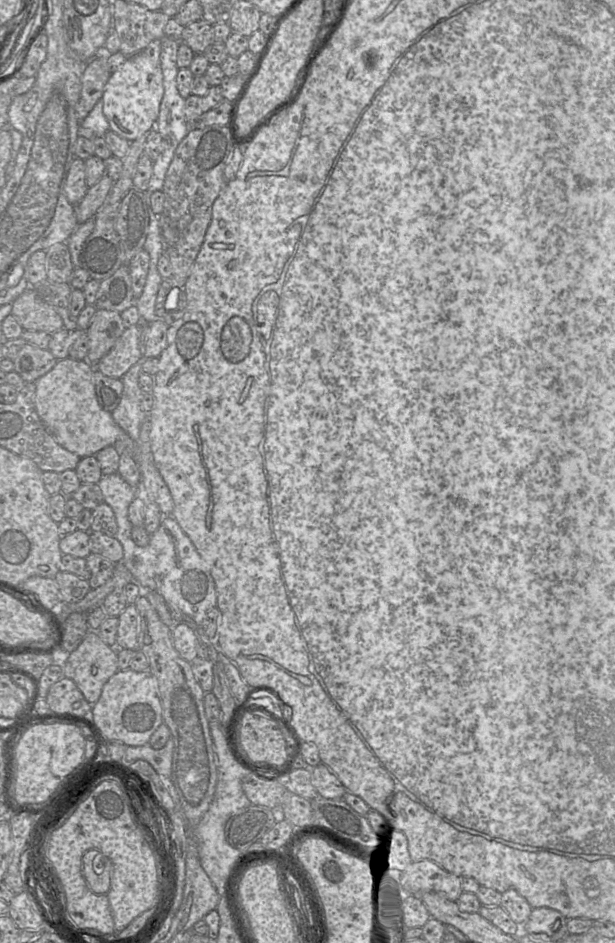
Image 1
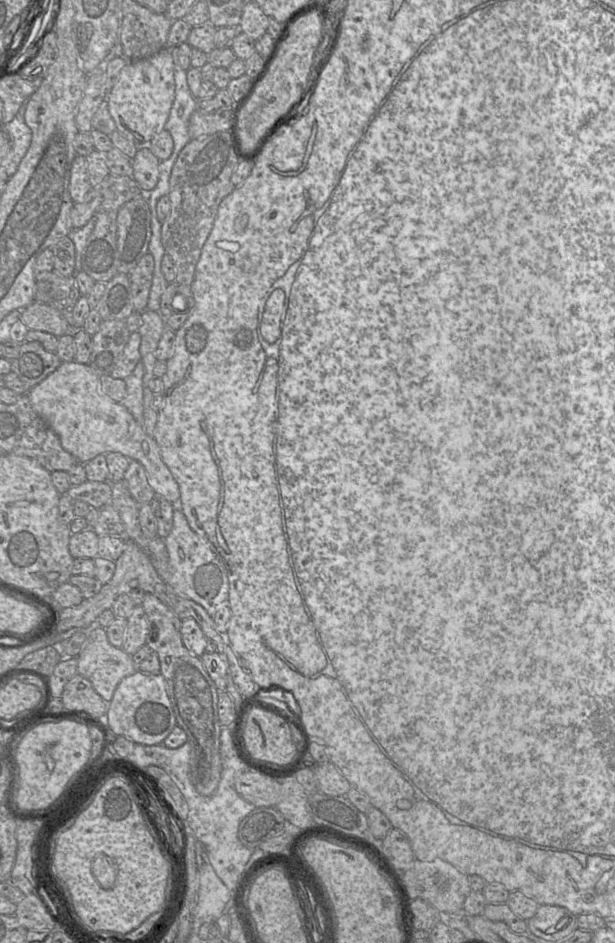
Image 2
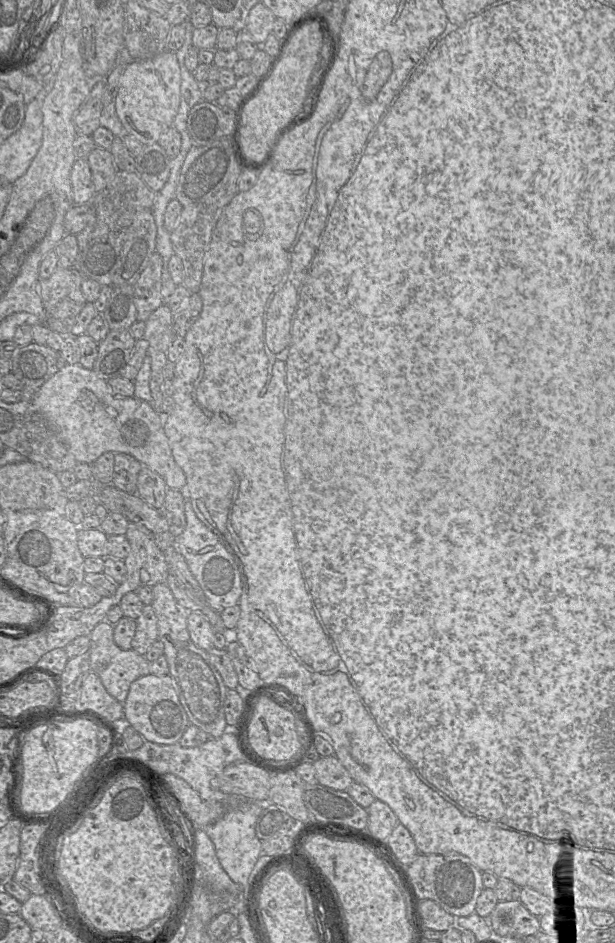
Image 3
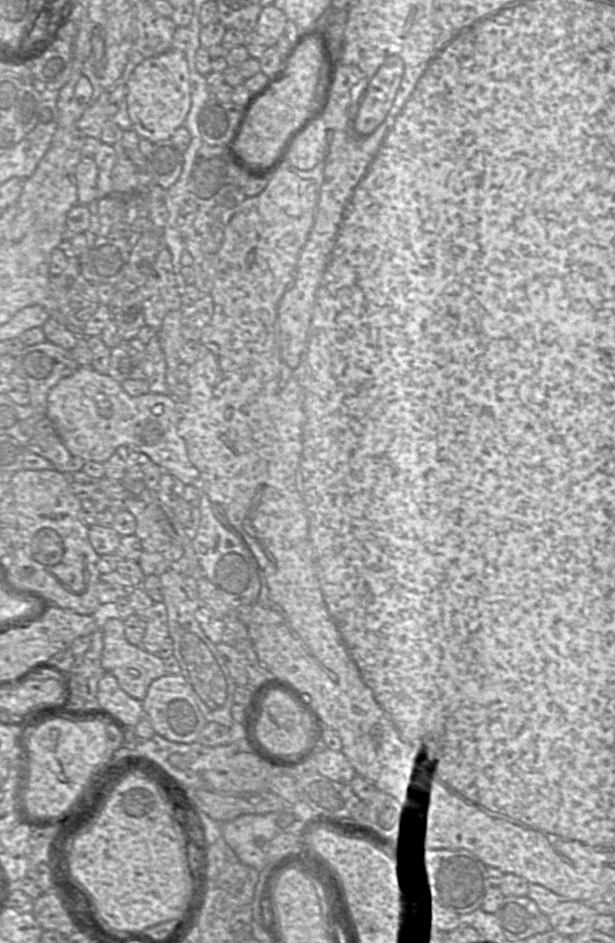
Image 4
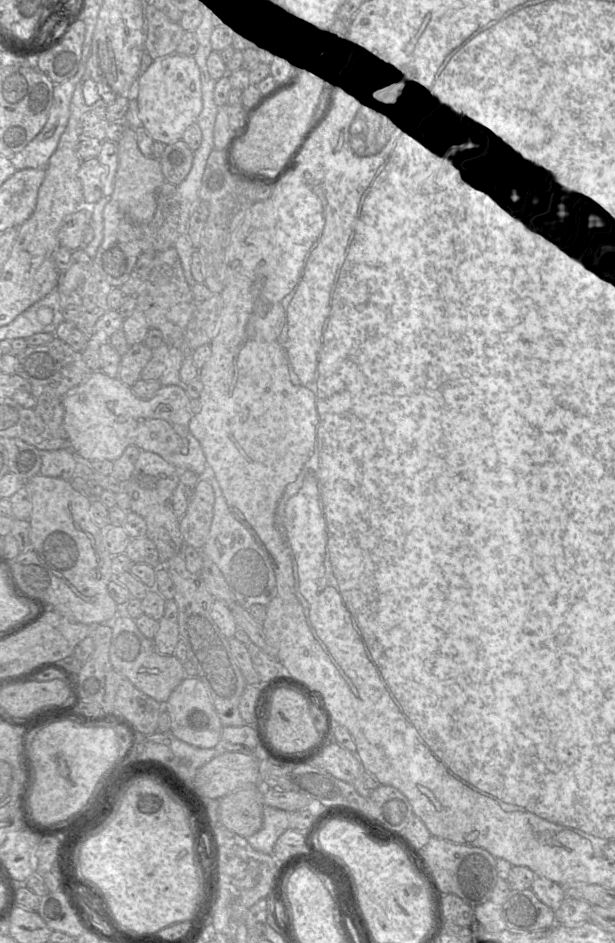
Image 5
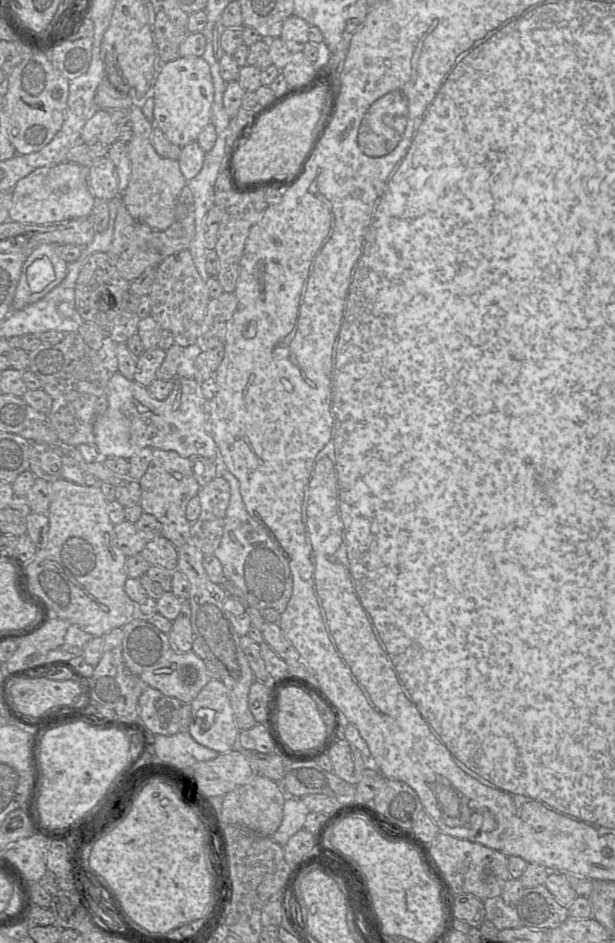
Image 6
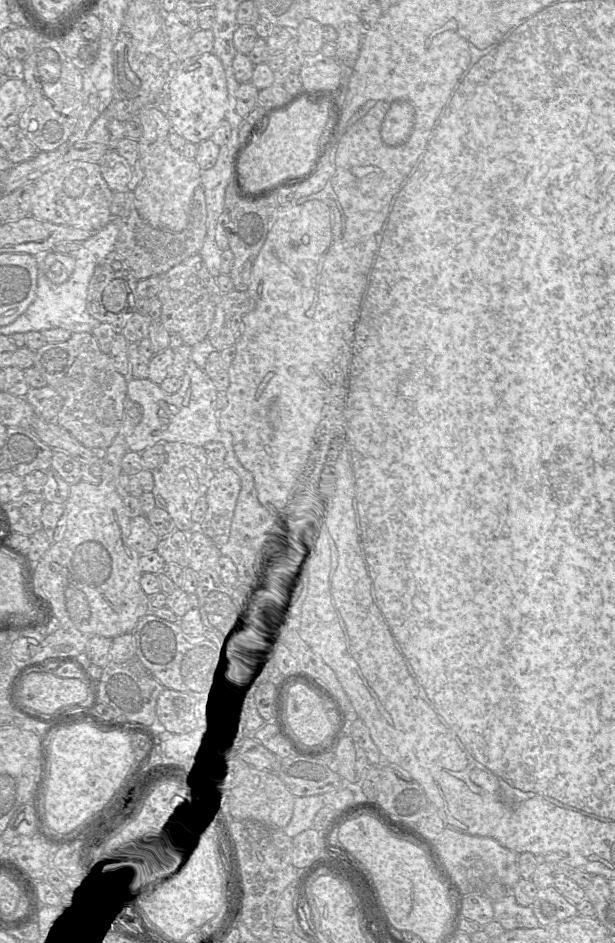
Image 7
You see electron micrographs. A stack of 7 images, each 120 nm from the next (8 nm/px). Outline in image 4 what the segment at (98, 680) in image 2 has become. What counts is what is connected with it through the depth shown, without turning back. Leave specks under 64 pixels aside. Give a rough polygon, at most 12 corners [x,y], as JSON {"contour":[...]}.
{"contour":[[124,621],[101,628],[101,665],[122,690],[143,701],[167,675],[164,660],[130,644]]}

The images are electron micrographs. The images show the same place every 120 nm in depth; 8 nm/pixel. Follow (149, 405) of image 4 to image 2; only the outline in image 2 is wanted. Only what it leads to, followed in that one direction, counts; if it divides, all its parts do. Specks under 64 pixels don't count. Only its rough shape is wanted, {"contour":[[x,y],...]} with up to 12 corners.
{"contour":[[62,362],[27,394],[78,462],[120,453],[156,497],[179,486],[154,437],[103,394],[88,364]]}

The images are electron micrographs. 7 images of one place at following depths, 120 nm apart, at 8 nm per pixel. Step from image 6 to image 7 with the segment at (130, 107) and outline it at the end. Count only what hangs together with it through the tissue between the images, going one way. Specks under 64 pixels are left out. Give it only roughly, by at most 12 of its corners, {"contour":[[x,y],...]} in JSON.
{"contour":[[139,109],[136,208],[172,233],[189,223],[202,170],[168,140],[160,109]]}

